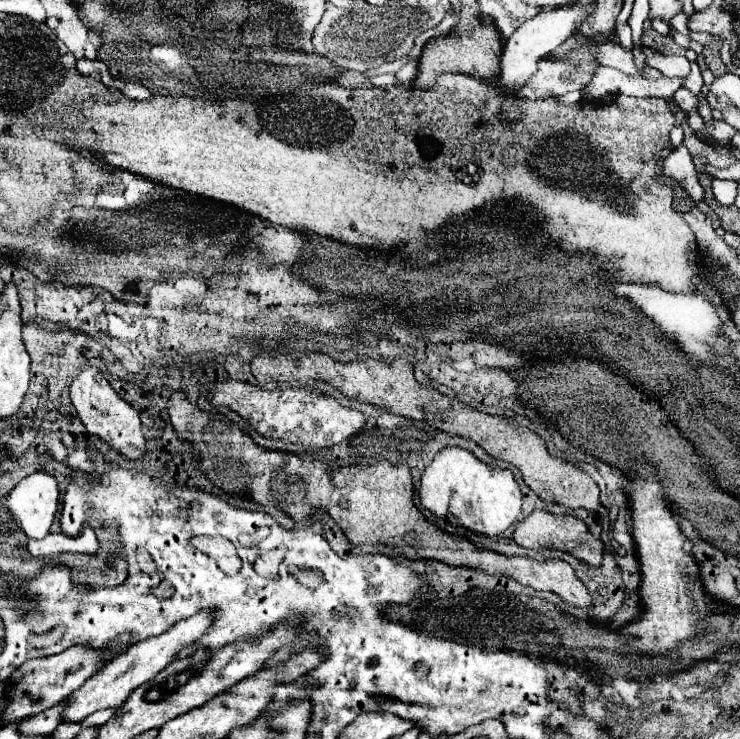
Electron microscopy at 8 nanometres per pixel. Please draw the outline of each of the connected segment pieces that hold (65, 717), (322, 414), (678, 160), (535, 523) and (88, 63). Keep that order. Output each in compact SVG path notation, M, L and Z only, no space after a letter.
M201 610L195 616L191 616L189 620L181 620L177 622L169 632L143 640L139 644L133 644L129 648L129 652L117 656L113 662L109 662L107 666L103 666L99 672L95 672L95 676L91 676L89 680L85 680L67 700L65 700L65 708L61 712L61 722L81 722L85 716L103 710L103 708L119 708L127 696L139 688L141 684L149 682L157 672L161 672L167 664L171 664L175 660L175 654L193 644L197 638L201 638L213 624L213 612L211 610Z
M227 380L217 384L209 392L207 400L213 406L227 406L233 412L237 412L263 438L287 440L287 442L299 444L303 448L313 448L313 450L323 450L323 448L341 444L343 440L357 434L365 424L365 416L361 412L343 408L341 404L337 404L335 398L321 396L319 392L311 388L265 390L265 388L243 384L237 380Z
M681 144L679 148L675 148L671 152L669 158L665 158L663 162L663 170L667 176L673 176L675 180L681 182L681 186L687 190L687 194L691 196L691 200L695 204L699 204L705 196L701 184L699 184L699 176L695 170L695 164L689 156L689 150L685 148L685 144Z
M533 510L527 518L523 518L515 532L513 540L523 548L555 548L573 554L577 560L583 560L589 566L601 566L603 560L603 544L591 536L585 522L575 516L555 516L545 510Z
M81 58L81 60L77 60L75 66L77 66L77 72L81 72L81 74L85 74L85 76L91 76L91 78L97 78L97 80L103 80L101 74L109 74L107 66L105 66L103 62L99 62L99 60Z

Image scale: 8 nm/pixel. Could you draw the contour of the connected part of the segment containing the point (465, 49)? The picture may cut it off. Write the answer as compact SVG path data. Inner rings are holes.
M481 22L471 36L449 34L433 38L419 58L419 74L413 80L413 88L427 90L433 86L433 80L443 72L459 72L467 76L475 76L481 82L495 84L495 76L499 74L499 54L501 54L501 34L495 24Z

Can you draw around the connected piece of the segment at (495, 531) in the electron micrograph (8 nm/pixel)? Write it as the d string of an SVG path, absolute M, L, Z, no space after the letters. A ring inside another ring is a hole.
M445 448L421 474L421 506L453 526L467 528L479 536L501 536L521 518L521 490L517 482L495 482L495 470L479 462L471 452Z

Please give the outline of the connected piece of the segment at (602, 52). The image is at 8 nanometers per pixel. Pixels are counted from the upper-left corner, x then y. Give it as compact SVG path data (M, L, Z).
M599 44L597 60L601 66L613 66L627 74L641 74L641 70L633 64L633 54L625 52L619 44Z

